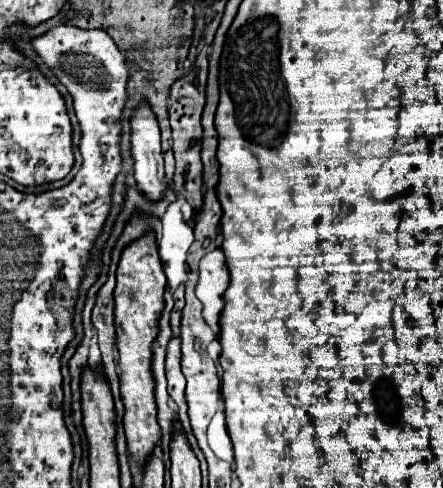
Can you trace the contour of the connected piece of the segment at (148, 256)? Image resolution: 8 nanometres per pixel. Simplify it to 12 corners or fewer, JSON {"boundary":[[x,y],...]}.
{"boundary":[[155,233],[117,265],[123,427],[139,465],[161,439],[151,343],[167,277]]}

